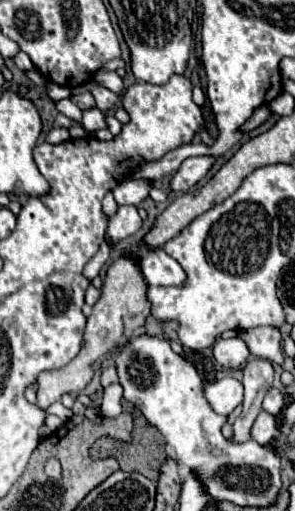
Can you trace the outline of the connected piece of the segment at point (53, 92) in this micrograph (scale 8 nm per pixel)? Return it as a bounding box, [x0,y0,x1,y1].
[44,83,72,101]

